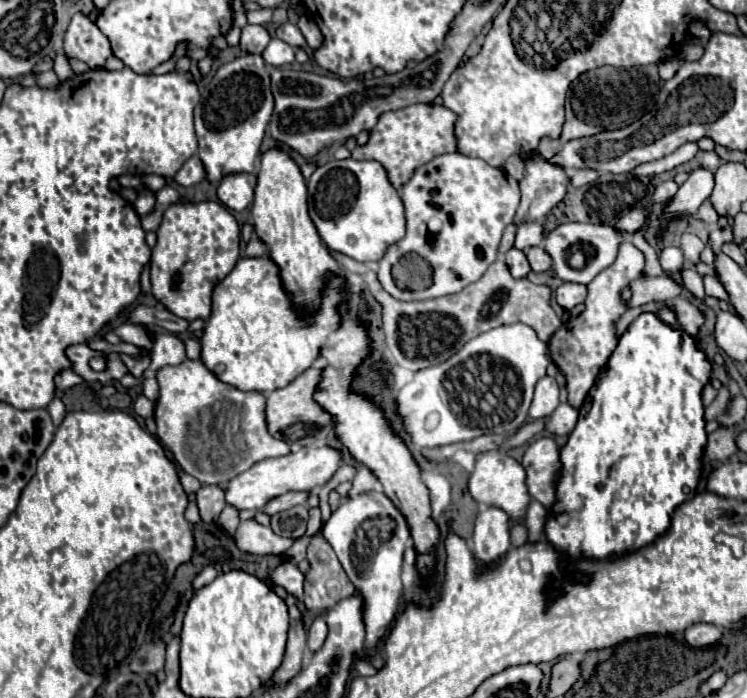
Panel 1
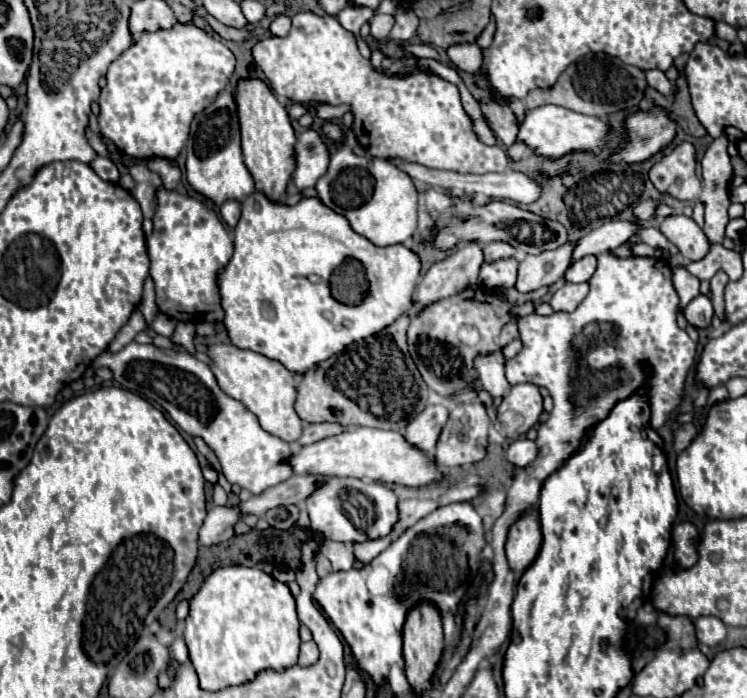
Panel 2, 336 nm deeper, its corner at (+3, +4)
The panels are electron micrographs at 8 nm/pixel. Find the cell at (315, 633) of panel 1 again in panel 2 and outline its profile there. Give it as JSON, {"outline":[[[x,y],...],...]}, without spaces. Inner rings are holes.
{"outline":[[[307,641],[307,643],[301,643],[299,665],[307,667],[307,665],[313,665],[317,659],[319,659],[319,651],[317,651],[317,645],[315,645],[315,641]]]}

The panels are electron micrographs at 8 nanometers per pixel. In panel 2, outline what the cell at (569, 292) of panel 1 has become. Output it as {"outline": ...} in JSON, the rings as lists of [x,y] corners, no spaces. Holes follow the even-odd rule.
{"outline":[[[587,255],[581,261],[575,261],[565,271],[565,281],[569,281],[569,283],[585,283],[585,281],[589,281],[591,275],[595,273],[595,265],[597,265],[595,255]]]}

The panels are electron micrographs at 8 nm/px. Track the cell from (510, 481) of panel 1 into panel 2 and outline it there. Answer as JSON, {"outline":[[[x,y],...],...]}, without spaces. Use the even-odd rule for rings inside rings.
{"outline":[[[531,507],[517,521],[513,521],[507,533],[505,553],[513,573],[517,575],[523,573],[537,557],[539,547],[541,547],[541,525],[537,511]]]}

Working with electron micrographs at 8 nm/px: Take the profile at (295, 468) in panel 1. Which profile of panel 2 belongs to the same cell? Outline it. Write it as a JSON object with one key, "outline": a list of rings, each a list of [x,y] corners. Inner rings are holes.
{"outline":[[[351,427],[351,431],[343,431],[341,435],[305,445],[291,453],[287,465],[297,475],[305,473],[321,477],[357,477],[357,479],[399,483],[407,487],[423,487],[443,477],[433,459],[407,445],[401,433],[373,427]]]}

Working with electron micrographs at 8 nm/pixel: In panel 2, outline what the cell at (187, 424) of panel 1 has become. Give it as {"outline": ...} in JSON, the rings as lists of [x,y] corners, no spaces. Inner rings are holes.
{"outline":[[[217,343],[207,347],[207,357],[211,359],[209,367],[213,375],[217,377],[217,383],[221,385],[223,393],[241,401],[253,415],[257,415],[259,425],[283,439],[285,443],[295,443],[303,433],[303,421],[297,417],[293,403],[295,403],[295,385],[293,385],[293,373],[287,371],[281,363],[267,359],[265,355],[243,351],[233,345]]]}

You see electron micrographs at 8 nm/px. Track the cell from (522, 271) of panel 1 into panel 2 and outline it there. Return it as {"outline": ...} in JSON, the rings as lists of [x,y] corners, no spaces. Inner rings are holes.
{"outline":[[[499,259],[481,265],[479,285],[491,293],[503,293],[517,281],[517,259]]]}

